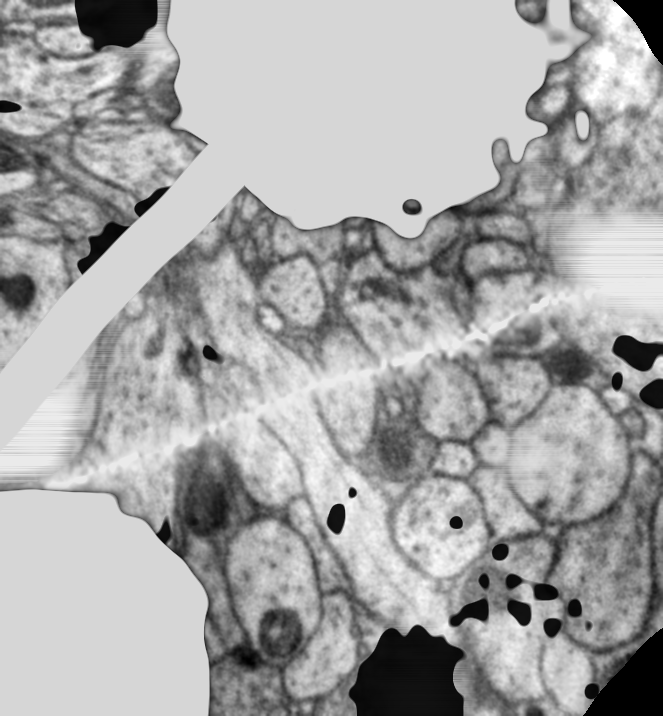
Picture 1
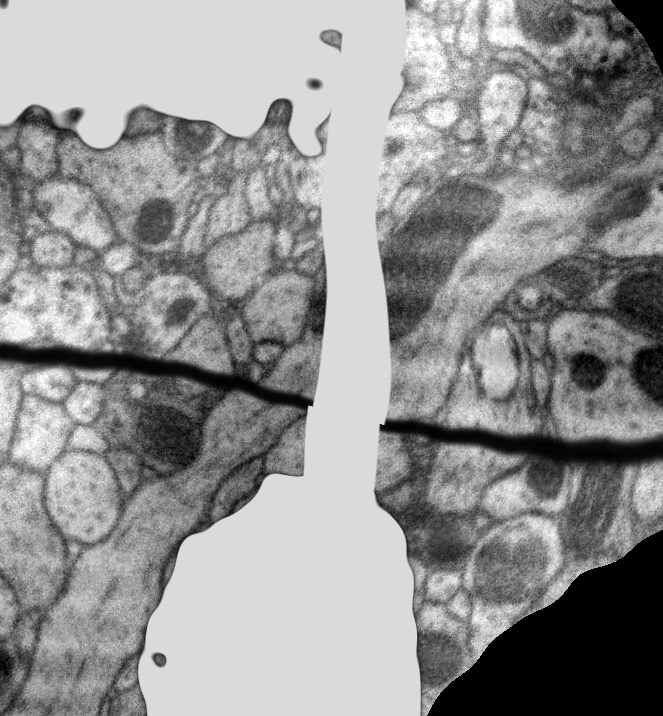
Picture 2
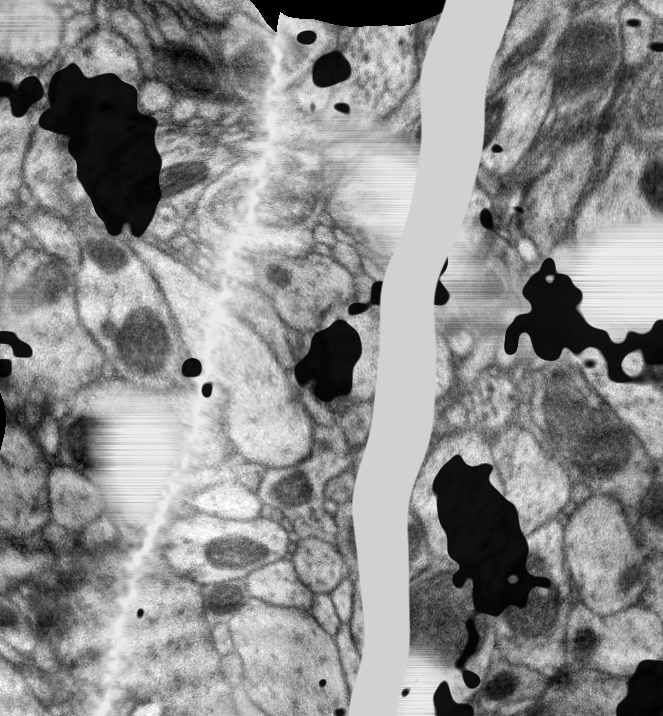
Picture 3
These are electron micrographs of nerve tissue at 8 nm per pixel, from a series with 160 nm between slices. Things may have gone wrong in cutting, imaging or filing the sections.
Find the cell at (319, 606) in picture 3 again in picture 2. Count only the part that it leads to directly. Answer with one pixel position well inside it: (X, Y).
(52, 385)

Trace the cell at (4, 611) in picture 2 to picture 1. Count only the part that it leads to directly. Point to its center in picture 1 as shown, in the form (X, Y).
(568, 674)

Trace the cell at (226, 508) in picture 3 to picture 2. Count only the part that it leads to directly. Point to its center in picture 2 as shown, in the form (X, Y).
(52, 251)

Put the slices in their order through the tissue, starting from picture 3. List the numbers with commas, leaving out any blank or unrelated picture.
3, 1, 2

